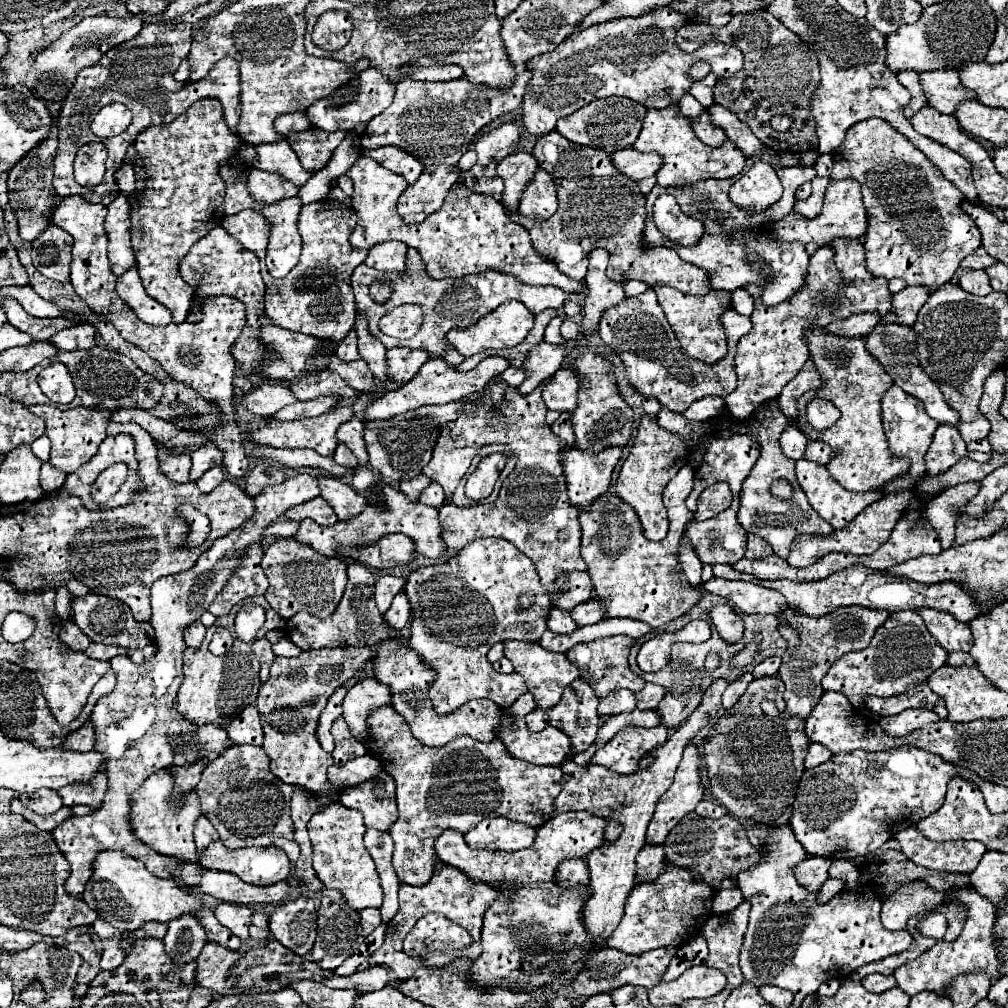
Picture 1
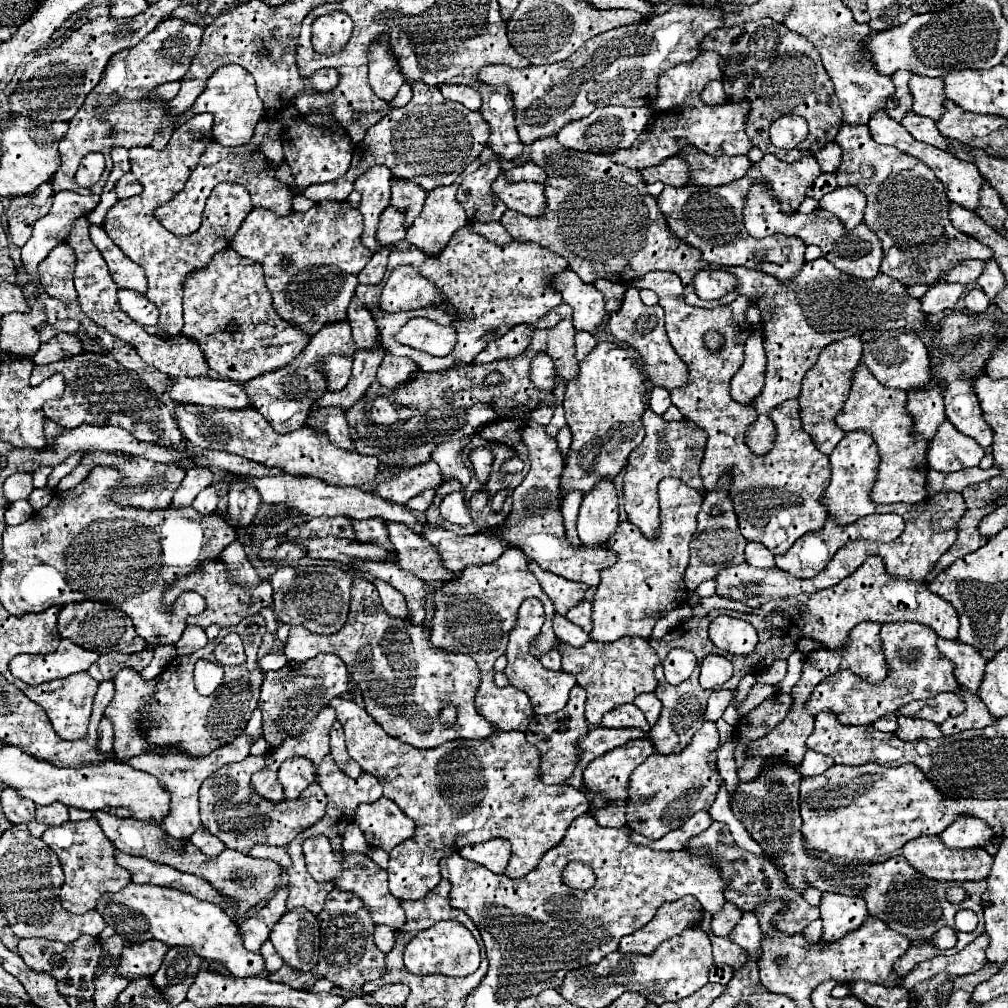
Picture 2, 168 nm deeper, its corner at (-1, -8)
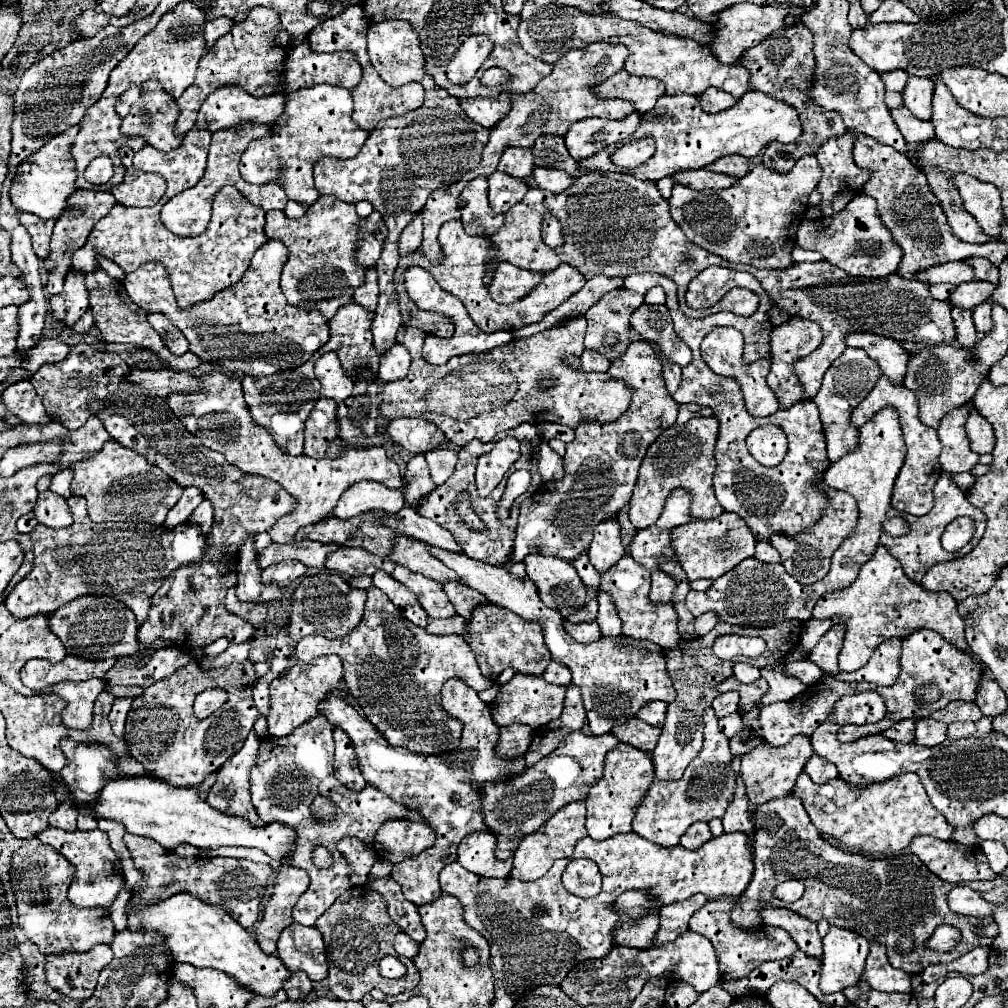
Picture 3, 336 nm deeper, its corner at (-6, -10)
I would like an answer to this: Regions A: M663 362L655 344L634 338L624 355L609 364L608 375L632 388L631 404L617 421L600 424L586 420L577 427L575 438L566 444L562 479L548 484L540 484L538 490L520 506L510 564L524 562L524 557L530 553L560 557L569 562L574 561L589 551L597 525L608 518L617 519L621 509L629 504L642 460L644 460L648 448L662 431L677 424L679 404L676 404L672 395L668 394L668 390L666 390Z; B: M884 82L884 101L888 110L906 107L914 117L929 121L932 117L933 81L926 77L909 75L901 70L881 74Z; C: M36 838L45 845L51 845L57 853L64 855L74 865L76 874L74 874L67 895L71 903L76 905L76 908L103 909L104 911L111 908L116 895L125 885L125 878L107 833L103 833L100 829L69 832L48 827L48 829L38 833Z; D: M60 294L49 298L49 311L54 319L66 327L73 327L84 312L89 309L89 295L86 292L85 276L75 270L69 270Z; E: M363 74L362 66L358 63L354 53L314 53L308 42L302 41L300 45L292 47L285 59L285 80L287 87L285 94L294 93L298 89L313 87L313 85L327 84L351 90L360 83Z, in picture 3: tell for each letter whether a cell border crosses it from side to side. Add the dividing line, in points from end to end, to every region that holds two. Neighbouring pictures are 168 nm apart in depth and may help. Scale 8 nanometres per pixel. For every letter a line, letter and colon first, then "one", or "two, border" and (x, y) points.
A: one
B: two, border (909, 75), (901, 92), (901, 102), (903, 105)
C: one
D: one
E: one

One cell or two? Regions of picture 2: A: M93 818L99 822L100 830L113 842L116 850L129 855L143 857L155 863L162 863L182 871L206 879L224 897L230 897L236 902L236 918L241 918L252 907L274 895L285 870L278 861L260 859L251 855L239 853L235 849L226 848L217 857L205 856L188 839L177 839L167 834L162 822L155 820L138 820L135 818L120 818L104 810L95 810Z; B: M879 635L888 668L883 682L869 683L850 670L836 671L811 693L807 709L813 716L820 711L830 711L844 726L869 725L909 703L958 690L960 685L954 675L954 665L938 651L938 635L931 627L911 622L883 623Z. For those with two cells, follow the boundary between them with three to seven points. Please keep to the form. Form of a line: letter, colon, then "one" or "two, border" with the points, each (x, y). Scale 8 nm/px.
A: one
B: one

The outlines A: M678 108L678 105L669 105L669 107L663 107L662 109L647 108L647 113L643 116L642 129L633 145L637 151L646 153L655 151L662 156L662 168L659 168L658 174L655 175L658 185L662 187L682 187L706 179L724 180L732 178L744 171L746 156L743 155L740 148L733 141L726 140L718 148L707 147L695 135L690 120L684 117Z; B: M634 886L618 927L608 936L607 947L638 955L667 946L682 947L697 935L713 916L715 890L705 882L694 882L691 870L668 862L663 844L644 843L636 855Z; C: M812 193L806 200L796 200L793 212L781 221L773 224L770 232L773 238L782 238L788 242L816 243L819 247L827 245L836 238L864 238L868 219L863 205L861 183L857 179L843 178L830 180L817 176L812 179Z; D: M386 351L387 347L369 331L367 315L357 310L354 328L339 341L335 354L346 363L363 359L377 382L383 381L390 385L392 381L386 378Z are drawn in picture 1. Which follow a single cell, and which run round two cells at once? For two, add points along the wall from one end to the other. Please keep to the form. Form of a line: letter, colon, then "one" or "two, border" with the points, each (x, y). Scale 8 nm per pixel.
A: one
B: two, border (671, 865), (652, 881), (641, 882), (635, 886)
C: two, border (831, 180), (825, 186), (822, 208), (815, 217), (805, 217), (792, 212)
D: two, border (354, 329), (356, 343), (360, 357)

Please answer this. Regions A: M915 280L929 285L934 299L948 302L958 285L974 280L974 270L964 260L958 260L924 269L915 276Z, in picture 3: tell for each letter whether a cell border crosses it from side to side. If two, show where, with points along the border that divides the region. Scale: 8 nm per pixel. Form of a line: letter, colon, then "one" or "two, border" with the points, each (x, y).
A: two, border (929, 286), (941, 282), (951, 282), (956, 286)

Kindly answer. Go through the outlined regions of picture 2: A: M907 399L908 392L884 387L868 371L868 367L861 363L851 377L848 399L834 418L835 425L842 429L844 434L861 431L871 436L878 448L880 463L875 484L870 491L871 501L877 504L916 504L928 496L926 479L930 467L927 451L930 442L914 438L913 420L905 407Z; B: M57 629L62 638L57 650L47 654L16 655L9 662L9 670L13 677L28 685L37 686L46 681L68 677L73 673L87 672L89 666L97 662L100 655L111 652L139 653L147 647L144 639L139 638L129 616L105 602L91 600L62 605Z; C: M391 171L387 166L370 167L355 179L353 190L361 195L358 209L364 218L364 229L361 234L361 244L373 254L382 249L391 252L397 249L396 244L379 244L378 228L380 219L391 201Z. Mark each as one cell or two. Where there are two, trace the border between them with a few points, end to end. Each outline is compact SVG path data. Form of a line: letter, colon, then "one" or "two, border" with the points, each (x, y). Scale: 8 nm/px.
A: one
B: two, border (62, 638), (68, 638), (76, 644), (88, 650), (95, 650), (100, 654)
C: one

